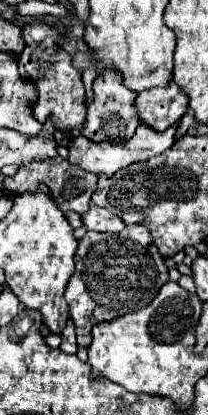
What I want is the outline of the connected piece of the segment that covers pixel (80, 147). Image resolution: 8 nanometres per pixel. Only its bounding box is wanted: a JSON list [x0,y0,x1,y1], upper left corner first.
[67,126,175,178]

